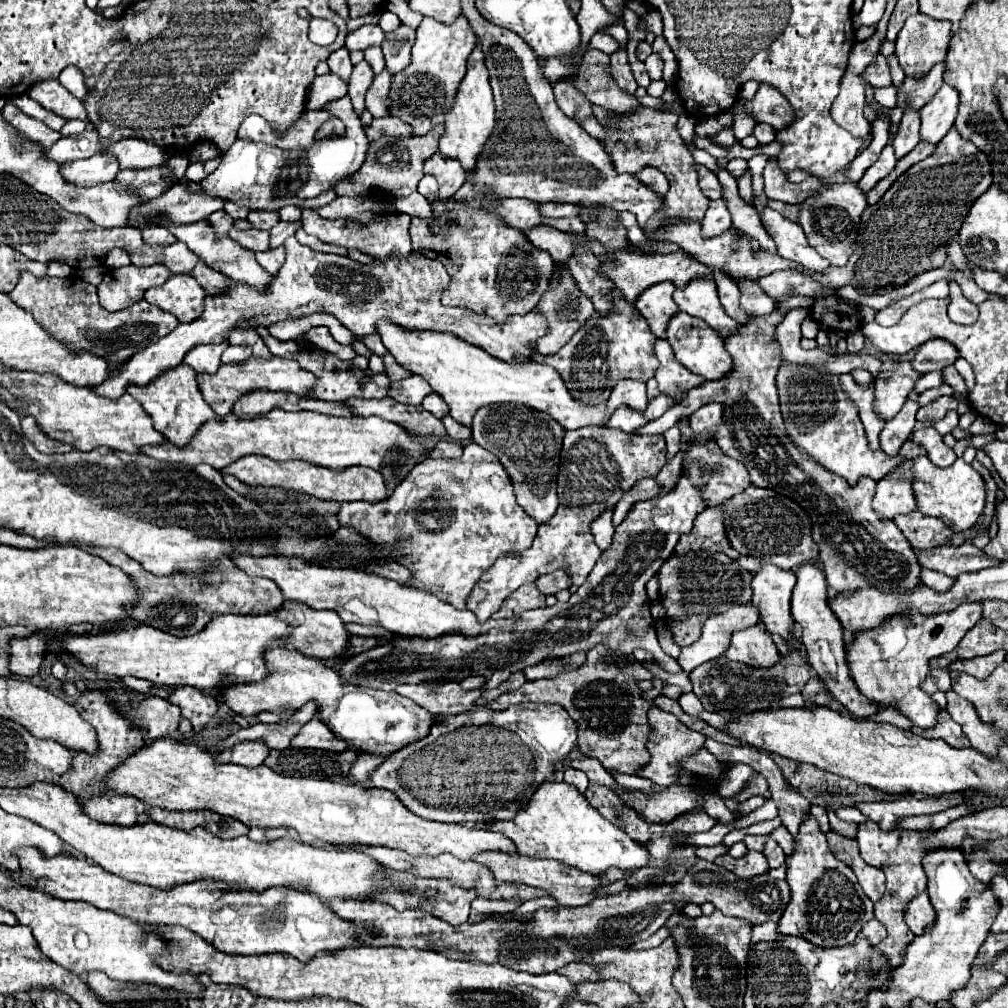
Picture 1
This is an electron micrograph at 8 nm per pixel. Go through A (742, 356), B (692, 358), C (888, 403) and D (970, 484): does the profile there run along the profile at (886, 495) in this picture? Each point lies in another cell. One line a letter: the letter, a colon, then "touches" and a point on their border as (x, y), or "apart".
A: touches (875, 508)
B: apart
C: apart
D: touches (912, 485)

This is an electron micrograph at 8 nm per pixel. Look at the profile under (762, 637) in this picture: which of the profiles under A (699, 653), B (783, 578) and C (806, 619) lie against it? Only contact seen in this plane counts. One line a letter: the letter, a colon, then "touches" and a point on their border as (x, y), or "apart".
A: touches (736, 631)
B: touches (765, 628)
C: apart

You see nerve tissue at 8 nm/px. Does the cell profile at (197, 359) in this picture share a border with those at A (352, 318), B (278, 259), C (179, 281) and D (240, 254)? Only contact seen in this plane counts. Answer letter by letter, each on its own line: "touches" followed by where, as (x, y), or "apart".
A: touches (202, 345)
B: apart
C: apart
D: apart

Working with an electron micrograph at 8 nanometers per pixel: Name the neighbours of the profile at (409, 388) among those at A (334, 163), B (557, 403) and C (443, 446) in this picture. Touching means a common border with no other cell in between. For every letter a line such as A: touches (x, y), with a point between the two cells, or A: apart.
A: apart
B: touches (424, 379)
C: apart

